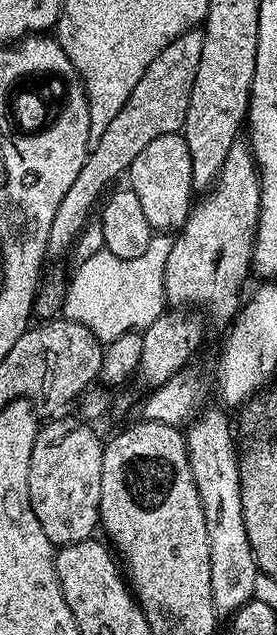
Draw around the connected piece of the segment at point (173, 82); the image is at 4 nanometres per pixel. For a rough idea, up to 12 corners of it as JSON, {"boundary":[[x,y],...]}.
{"boundary":[[203,32],[148,63],[93,142],[48,231],[67,256],[106,187],[185,126]]}

